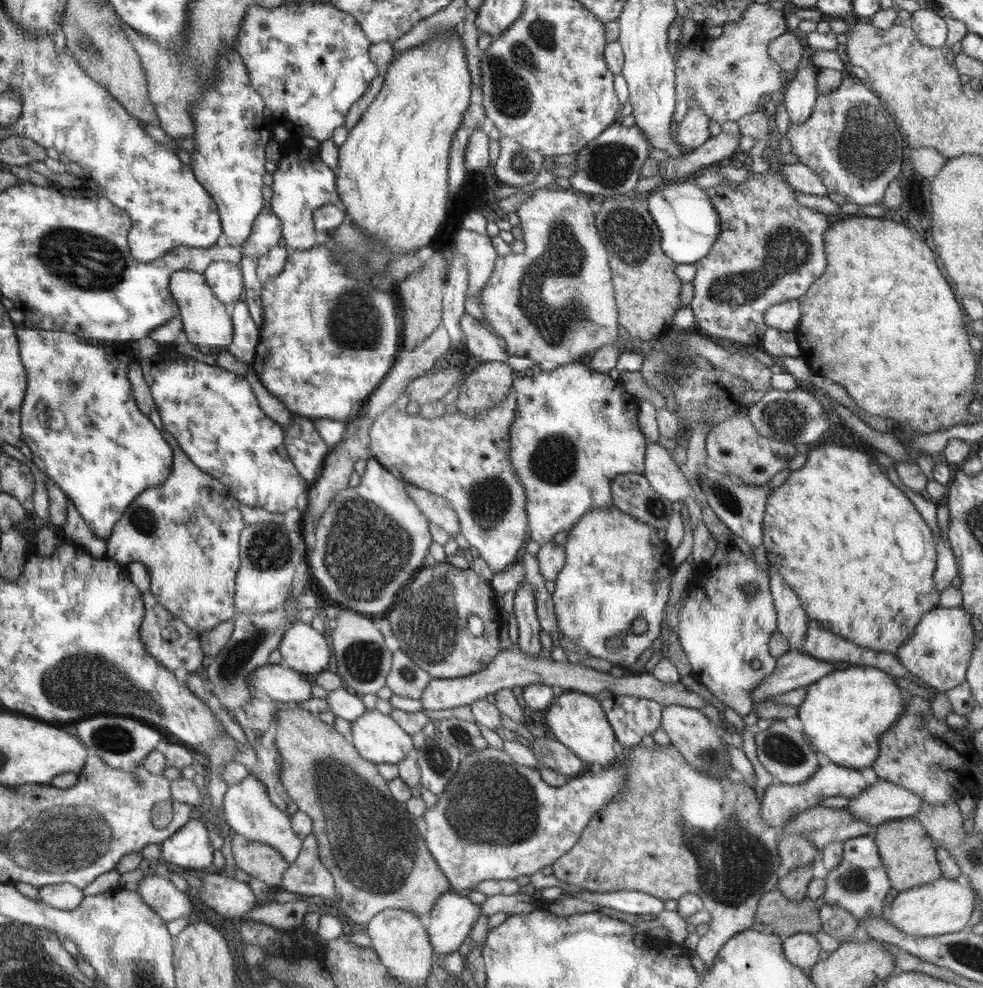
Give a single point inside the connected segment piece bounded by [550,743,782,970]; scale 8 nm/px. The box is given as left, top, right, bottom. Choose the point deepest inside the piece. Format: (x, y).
(673, 831)

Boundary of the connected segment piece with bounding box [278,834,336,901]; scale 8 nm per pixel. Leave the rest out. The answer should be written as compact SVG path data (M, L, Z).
M312 834L304 839L299 855L290 865L290 870L286 871L285 879L278 888L303 898L322 896L336 901L335 880L321 863L319 846Z

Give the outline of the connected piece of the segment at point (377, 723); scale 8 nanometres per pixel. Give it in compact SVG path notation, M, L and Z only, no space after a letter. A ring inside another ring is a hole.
M366 711L351 722L352 738L357 751L373 764L396 764L414 748L408 733L386 713Z

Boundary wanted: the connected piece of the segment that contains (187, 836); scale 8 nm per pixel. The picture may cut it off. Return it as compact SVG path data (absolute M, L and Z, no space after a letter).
M200 819L189 820L185 827L161 844L162 856L179 872L193 868L204 870L212 866L212 852L208 830Z

